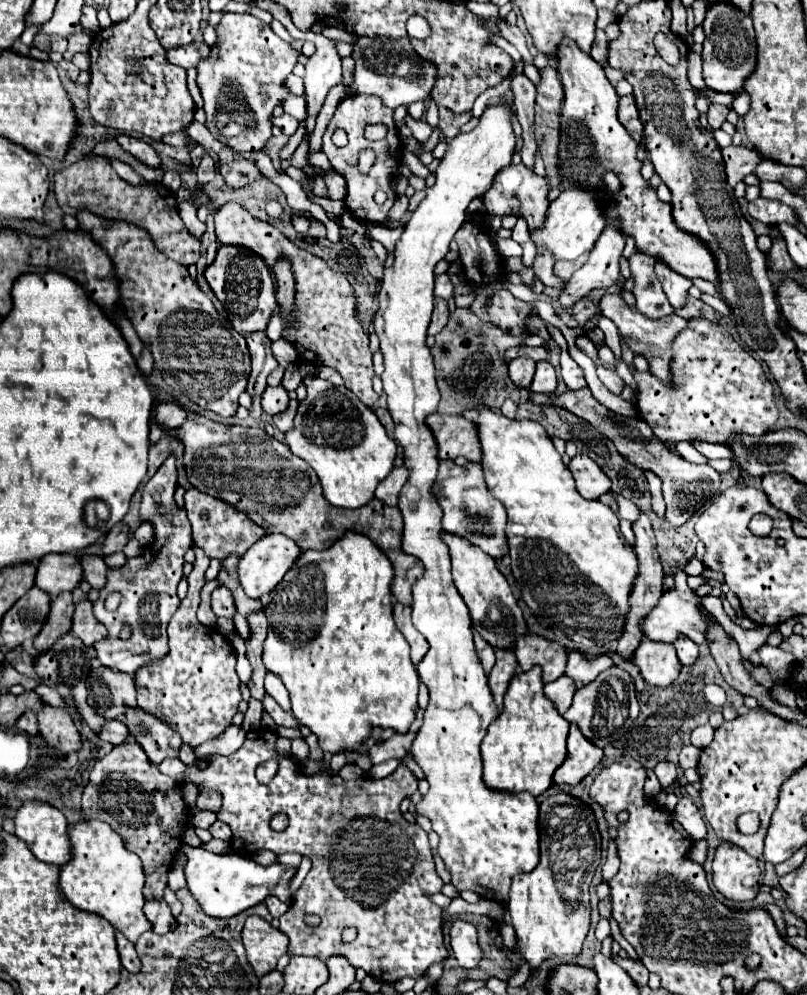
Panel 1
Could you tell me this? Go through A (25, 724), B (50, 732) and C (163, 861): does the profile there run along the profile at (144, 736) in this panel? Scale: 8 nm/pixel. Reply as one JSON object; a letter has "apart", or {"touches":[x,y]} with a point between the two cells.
{"A":"apart","B":"apart","C":{"touches":[145,753]}}

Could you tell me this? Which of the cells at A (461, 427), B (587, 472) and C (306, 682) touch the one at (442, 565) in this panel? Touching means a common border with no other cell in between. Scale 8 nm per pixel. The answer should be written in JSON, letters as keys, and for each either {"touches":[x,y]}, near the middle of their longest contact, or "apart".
{"A":{"touches":[432,435]},"B":"apart","C":{"touches":[417,672]}}

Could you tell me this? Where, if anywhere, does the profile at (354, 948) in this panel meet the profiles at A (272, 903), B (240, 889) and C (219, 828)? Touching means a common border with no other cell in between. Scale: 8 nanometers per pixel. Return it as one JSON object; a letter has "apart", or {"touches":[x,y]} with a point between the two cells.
{"A":{"touches":[284,912]},"B":{"touches":[242,854]},"C":{"touches":[229,828]}}

